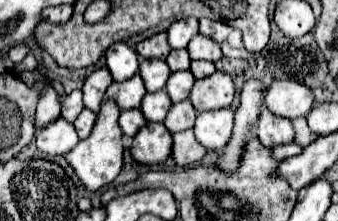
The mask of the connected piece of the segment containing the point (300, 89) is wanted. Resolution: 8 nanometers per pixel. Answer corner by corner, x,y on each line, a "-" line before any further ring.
274,80
266,92
266,106
282,118
308,116
314,104
314,94
308,86
294,80

